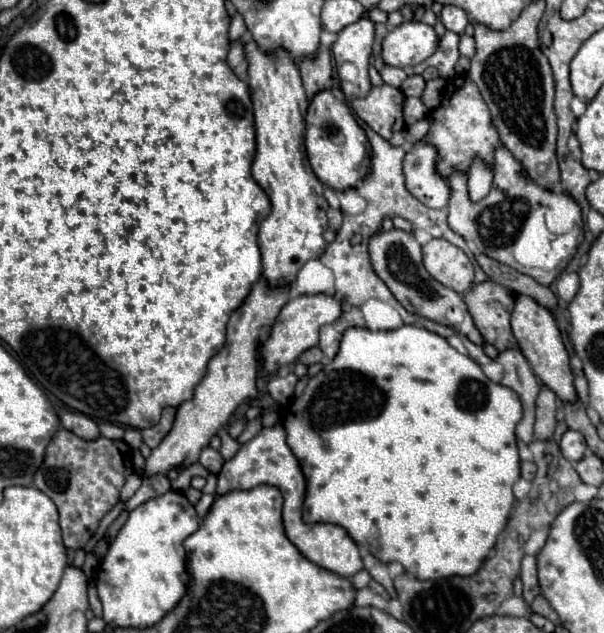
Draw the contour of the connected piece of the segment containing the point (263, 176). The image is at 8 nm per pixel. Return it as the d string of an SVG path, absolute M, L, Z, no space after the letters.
M247 40L243 44L245 58L249 62L249 94L253 102L253 116L255 116L255 140L257 140L257 154L253 160L253 178L255 182L267 192L271 200L271 214L259 226L259 248L263 256L263 276L269 284L291 284L293 276L297 276L297 268L305 264L305 260L319 258L323 248L327 246L323 240L323 232L327 228L327 200L323 198L323 184L311 170L311 164L305 156L305 112L307 112L307 96L301 84L301 74L285 48L277 48L273 52L265 52L255 40Z

